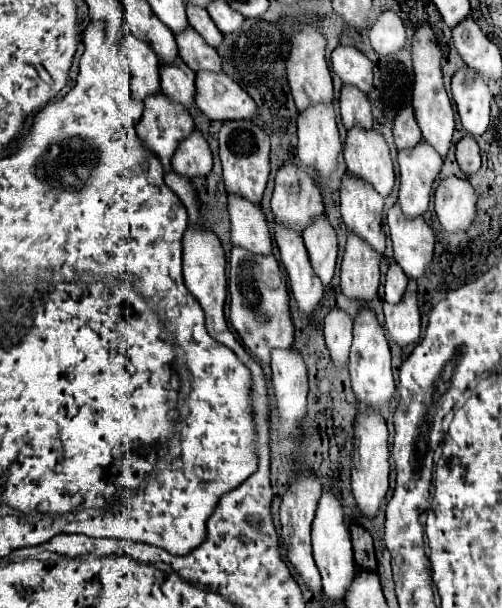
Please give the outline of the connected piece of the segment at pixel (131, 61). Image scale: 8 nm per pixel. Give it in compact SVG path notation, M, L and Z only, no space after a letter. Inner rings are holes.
M126 32L122 40L122 54L130 70L130 84L138 100L146 100L160 92L160 60L154 50Z

